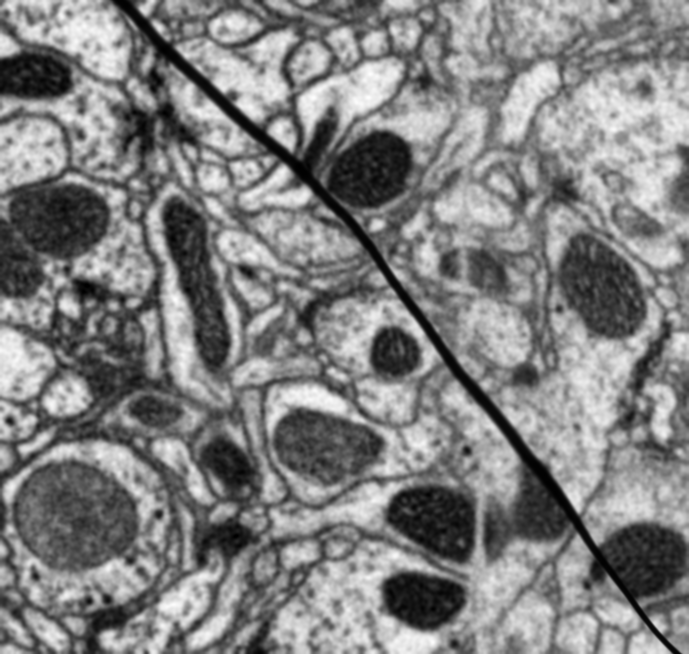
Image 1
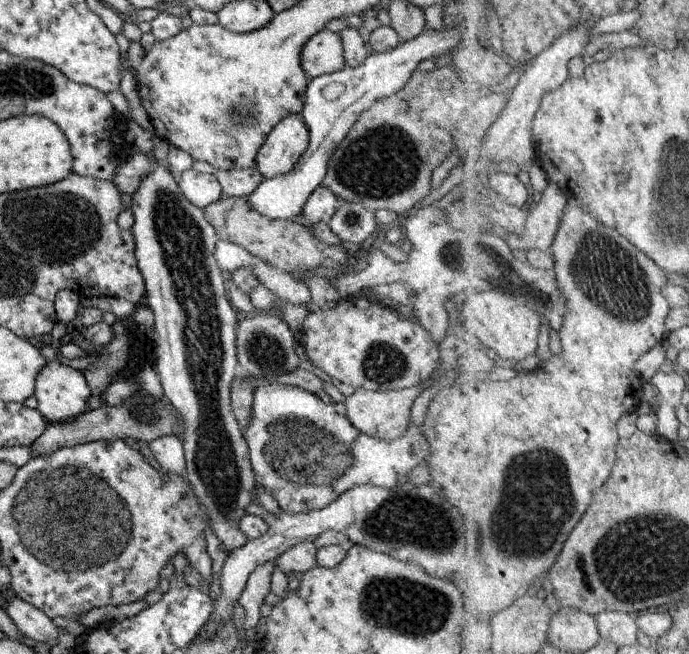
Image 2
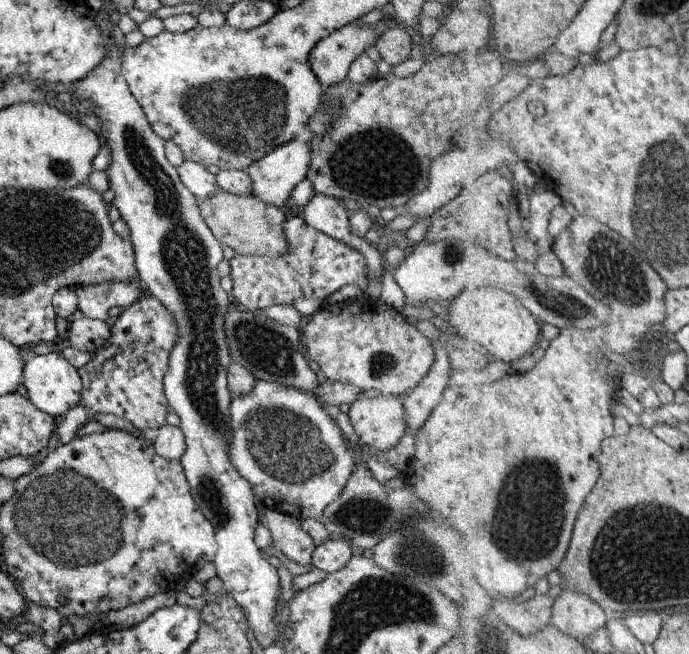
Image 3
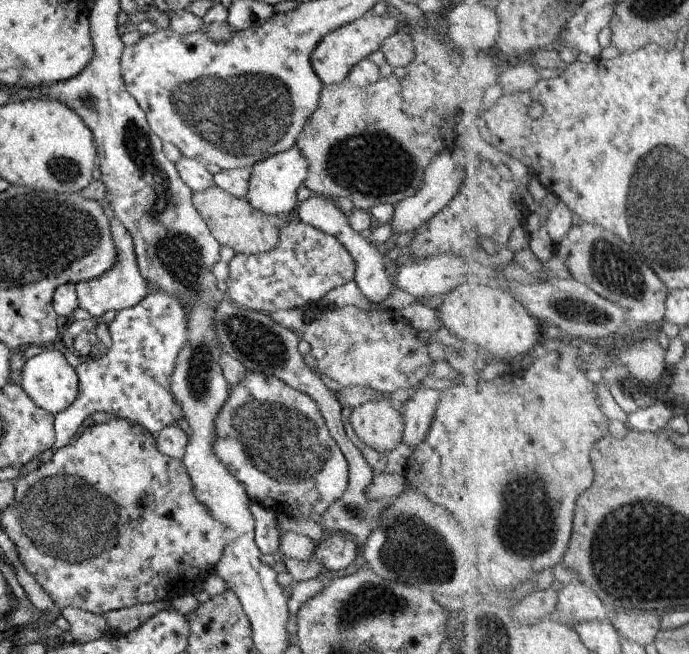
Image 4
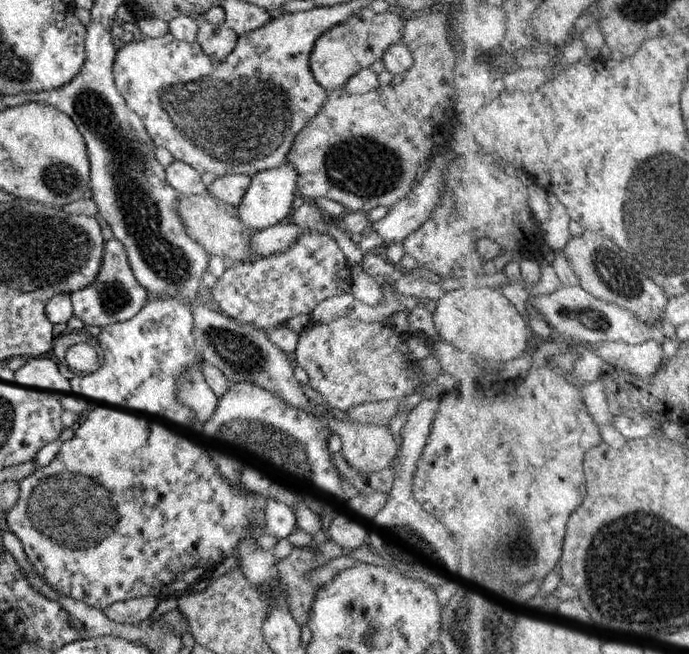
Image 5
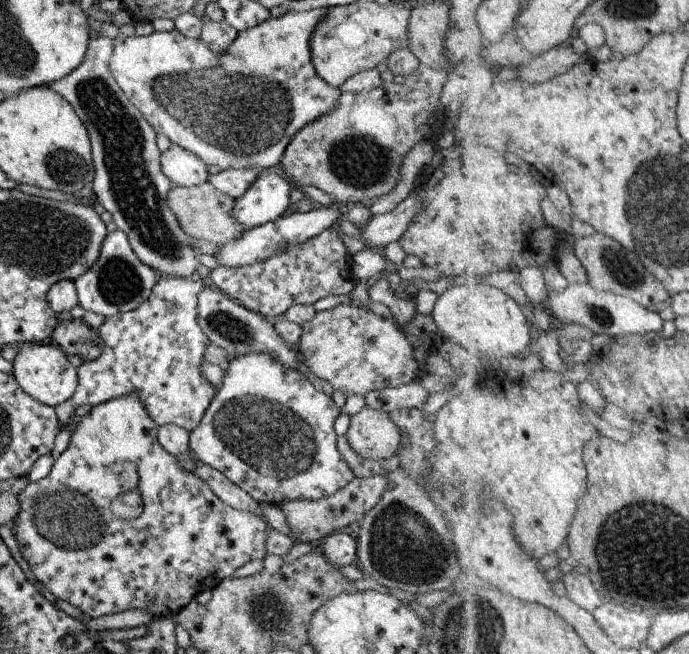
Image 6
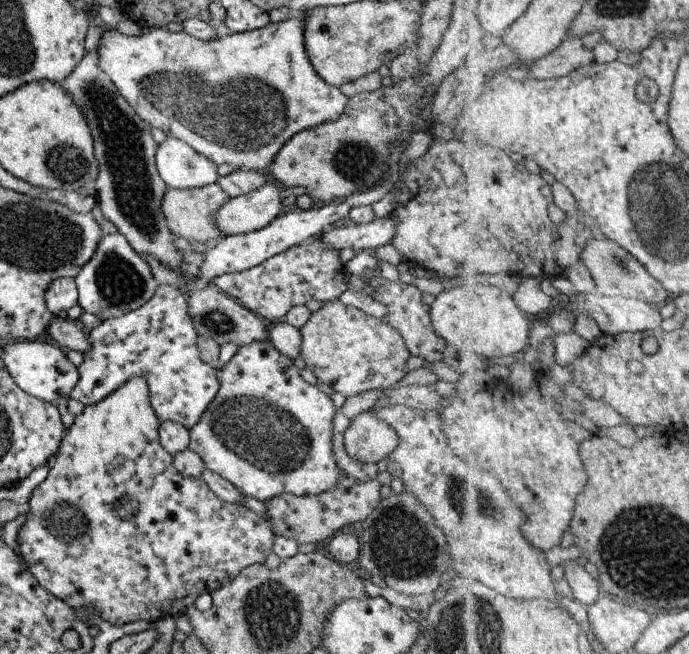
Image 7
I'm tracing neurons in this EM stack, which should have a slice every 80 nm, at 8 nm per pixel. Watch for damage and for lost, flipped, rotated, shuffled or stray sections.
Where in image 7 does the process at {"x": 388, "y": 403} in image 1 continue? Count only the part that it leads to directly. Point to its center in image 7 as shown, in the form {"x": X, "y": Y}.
{"x": 366, "y": 439}

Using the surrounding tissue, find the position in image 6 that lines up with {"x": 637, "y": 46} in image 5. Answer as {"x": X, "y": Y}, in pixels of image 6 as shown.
{"x": 638, "y": 44}

